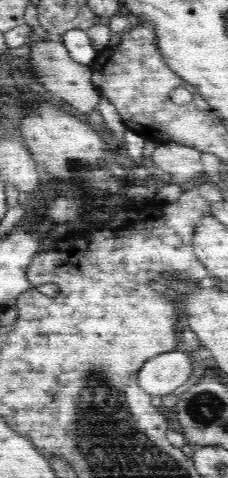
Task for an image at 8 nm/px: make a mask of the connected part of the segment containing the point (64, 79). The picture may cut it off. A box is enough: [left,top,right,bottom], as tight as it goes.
[27,29,100,113]

